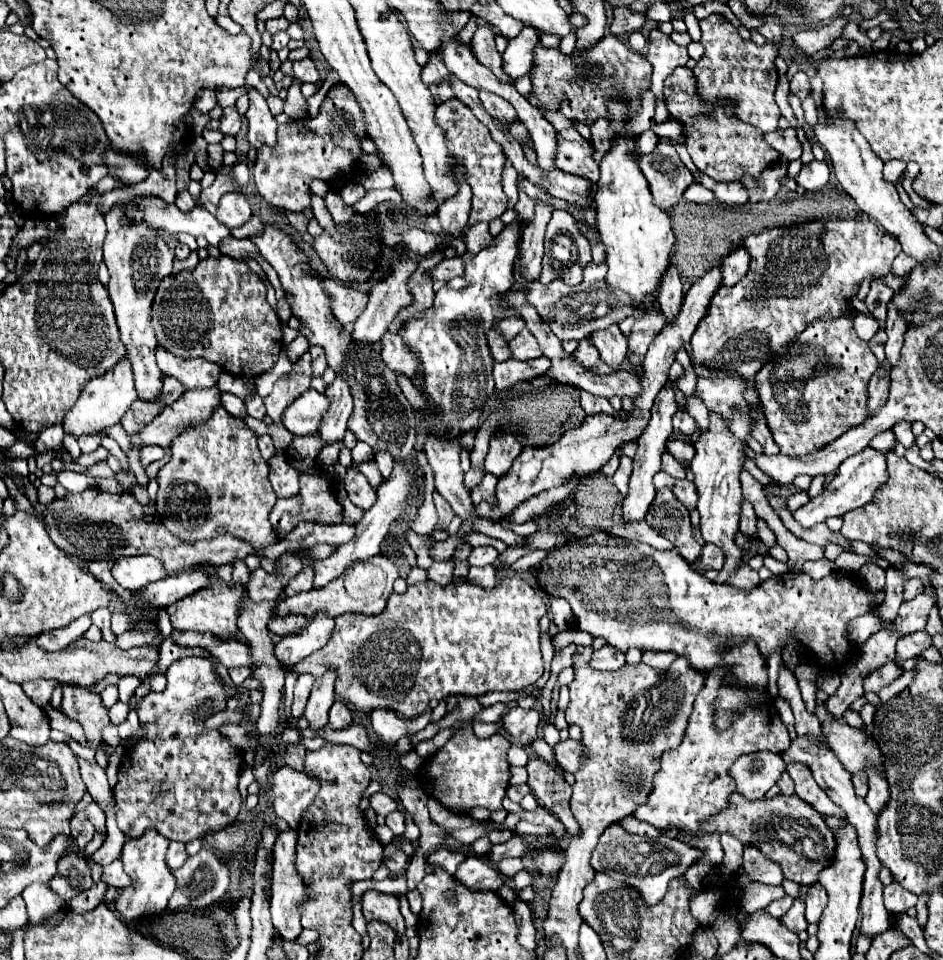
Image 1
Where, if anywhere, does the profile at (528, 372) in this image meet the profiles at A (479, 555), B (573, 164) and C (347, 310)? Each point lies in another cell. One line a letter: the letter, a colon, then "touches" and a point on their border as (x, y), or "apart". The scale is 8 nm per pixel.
A: apart
B: apart
C: apart

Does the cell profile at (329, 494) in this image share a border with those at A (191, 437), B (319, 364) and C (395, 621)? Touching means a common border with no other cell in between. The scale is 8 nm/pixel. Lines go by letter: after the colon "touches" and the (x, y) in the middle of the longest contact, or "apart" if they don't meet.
A: touches (269, 514)
B: apart
C: apart

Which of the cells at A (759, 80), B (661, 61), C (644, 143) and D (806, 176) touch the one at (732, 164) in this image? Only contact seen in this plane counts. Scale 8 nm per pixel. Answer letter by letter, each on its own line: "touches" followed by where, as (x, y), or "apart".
A: touches (736, 114)
B: touches (673, 71)
C: apart
D: apart

